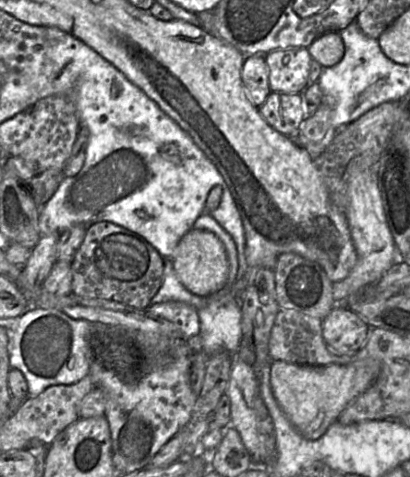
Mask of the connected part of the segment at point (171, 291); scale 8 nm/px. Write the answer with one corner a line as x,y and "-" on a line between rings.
163,257
163,261
163,281
159,290
152,298
150,306
165,302
182,302
195,307
197,310
203,308
207,303
207,298
192,294
181,284
171,258

